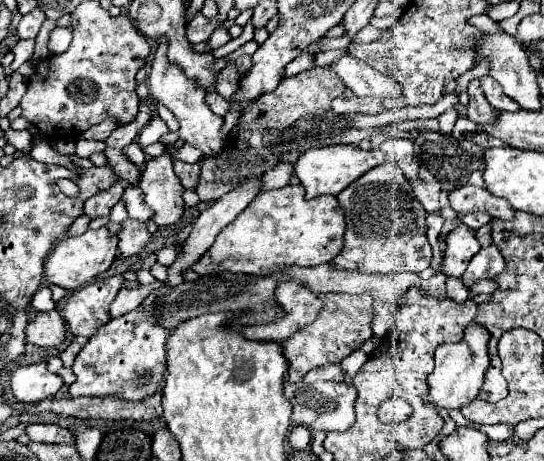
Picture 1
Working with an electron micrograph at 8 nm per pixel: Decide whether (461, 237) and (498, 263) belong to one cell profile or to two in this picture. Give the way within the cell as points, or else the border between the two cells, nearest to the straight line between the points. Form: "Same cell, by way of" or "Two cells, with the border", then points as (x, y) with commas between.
Two cells, with the border (462, 278), (463, 273), (467, 270), (468, 262), (471, 261), (471, 259), (482, 248)

